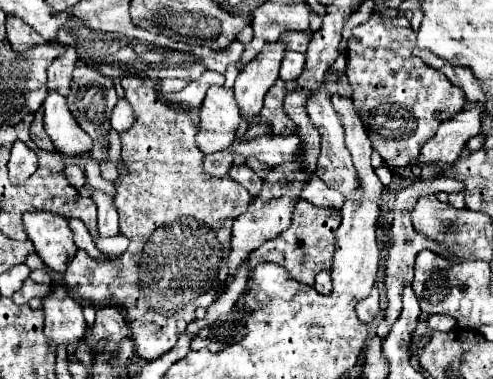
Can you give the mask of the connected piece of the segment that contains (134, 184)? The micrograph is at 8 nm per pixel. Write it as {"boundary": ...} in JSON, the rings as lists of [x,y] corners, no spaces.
{"boundary":[[[135,75],[121,77],[121,87],[125,89],[125,99],[133,107],[135,123],[129,131],[119,133],[123,145],[121,157],[127,175],[115,181],[115,205],[121,219],[119,233],[123,233],[131,243],[121,257],[107,261],[97,261],[85,251],[77,251],[75,259],[63,273],[63,285],[75,299],[83,299],[95,307],[117,305],[127,315],[137,355],[151,361],[167,353],[177,343],[187,325],[195,321],[197,307],[209,307],[219,297],[221,283],[225,283],[229,275],[227,261],[231,253],[231,223],[247,211],[255,197],[229,175],[221,179],[203,175],[201,165],[205,155],[195,143],[195,135],[199,131],[197,111],[183,111],[163,103],[157,85],[151,79]]]}

